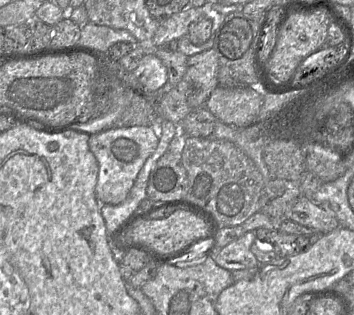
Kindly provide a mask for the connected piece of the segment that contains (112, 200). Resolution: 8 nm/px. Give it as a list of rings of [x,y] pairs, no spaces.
[[[151,126],[111,128],[89,135],[88,145],[99,165],[95,194],[100,203],[118,205],[127,198],[141,168],[155,151],[158,140]]]

